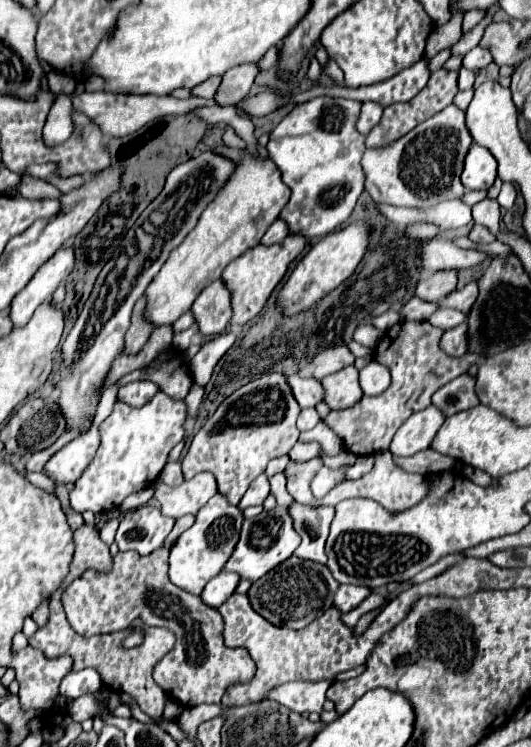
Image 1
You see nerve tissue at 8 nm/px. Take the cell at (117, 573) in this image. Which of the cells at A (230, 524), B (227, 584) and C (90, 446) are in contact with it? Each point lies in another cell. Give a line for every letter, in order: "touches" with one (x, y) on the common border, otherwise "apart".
A: touches (174, 583)
B: touches (207, 603)
C: apart

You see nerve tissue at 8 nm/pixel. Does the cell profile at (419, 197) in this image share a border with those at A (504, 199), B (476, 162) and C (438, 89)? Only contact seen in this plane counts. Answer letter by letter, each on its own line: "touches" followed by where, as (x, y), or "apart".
A: apart
B: touches (463, 167)
C: touches (411, 129)

